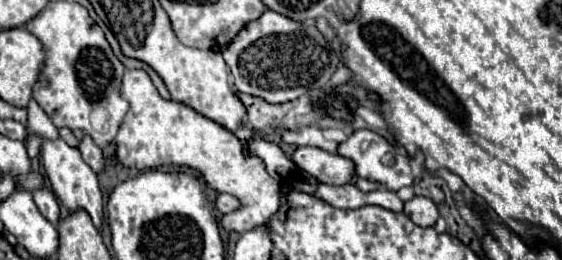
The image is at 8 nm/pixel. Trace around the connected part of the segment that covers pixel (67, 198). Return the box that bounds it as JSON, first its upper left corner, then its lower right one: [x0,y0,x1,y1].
[41,137,103,227]

